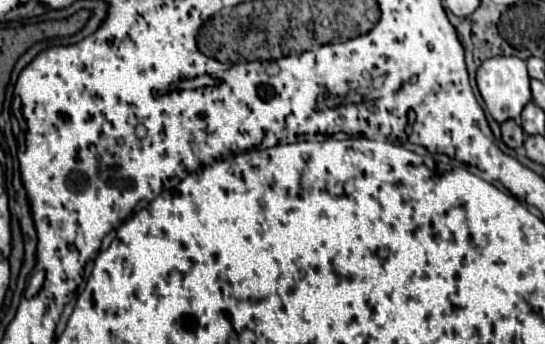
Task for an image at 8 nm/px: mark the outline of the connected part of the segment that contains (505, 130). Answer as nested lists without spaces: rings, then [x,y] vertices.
[[[514,121],[502,123],[502,141],[504,141],[508,147],[512,147],[512,149],[520,147],[520,145],[524,143],[524,131],[522,131],[522,127],[516,125]]]

